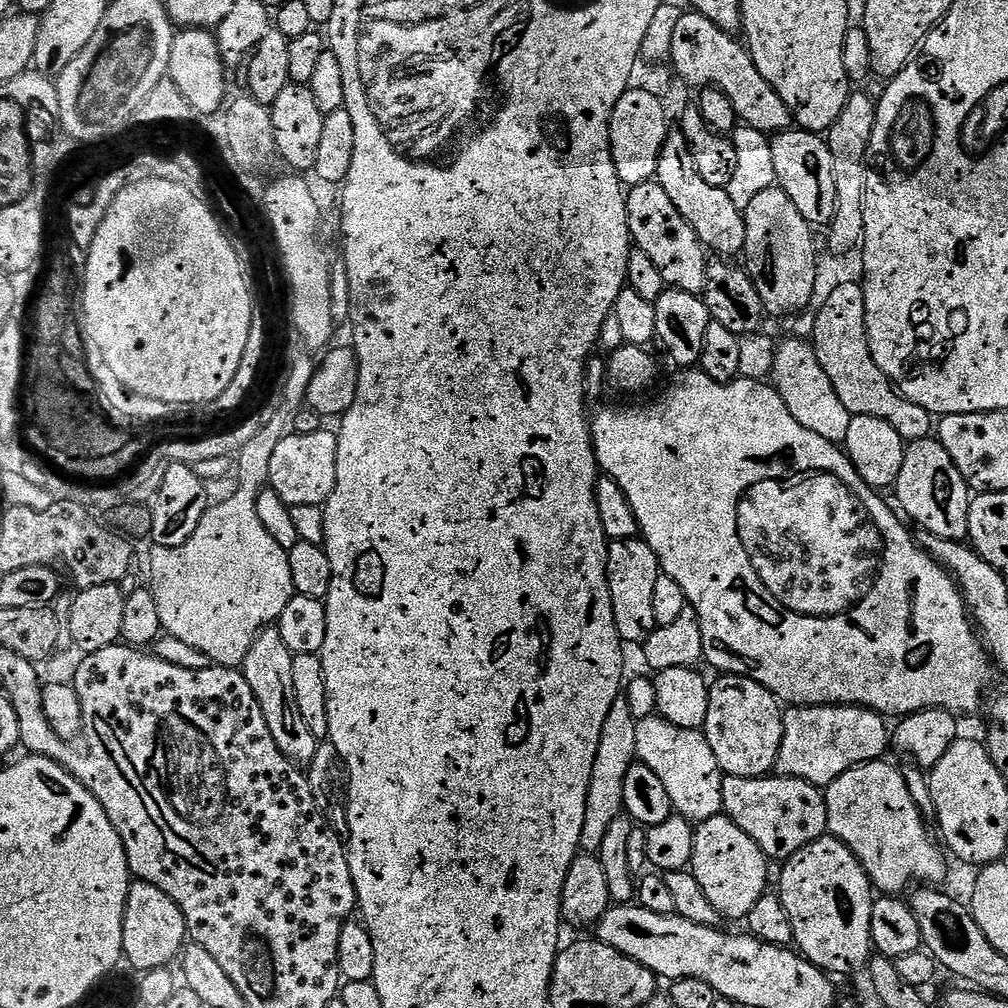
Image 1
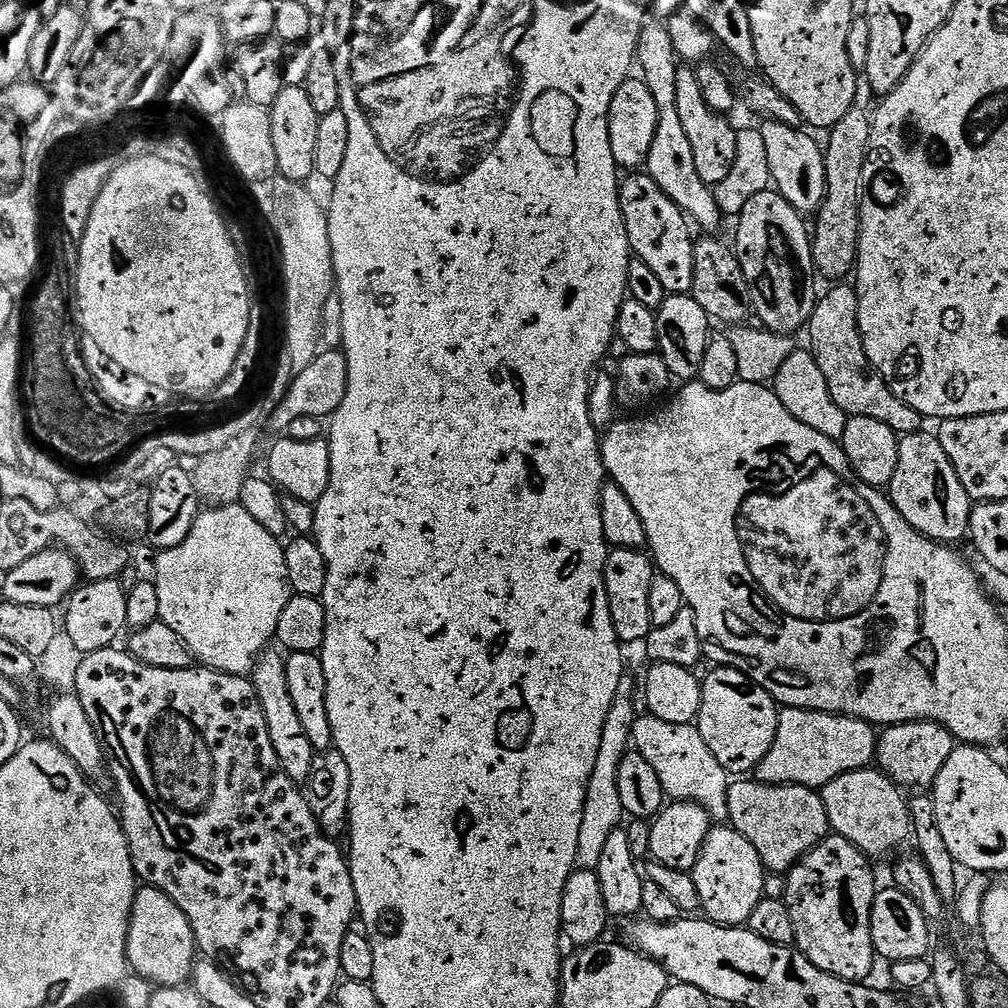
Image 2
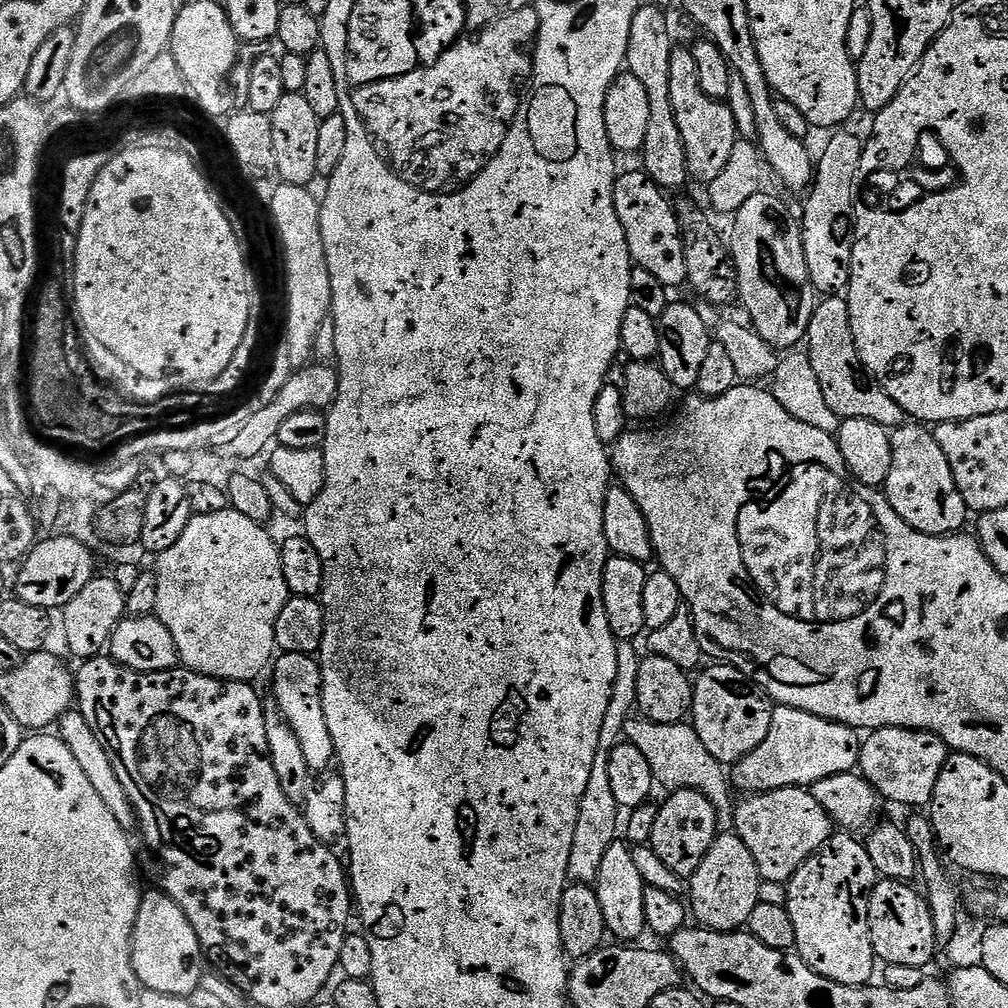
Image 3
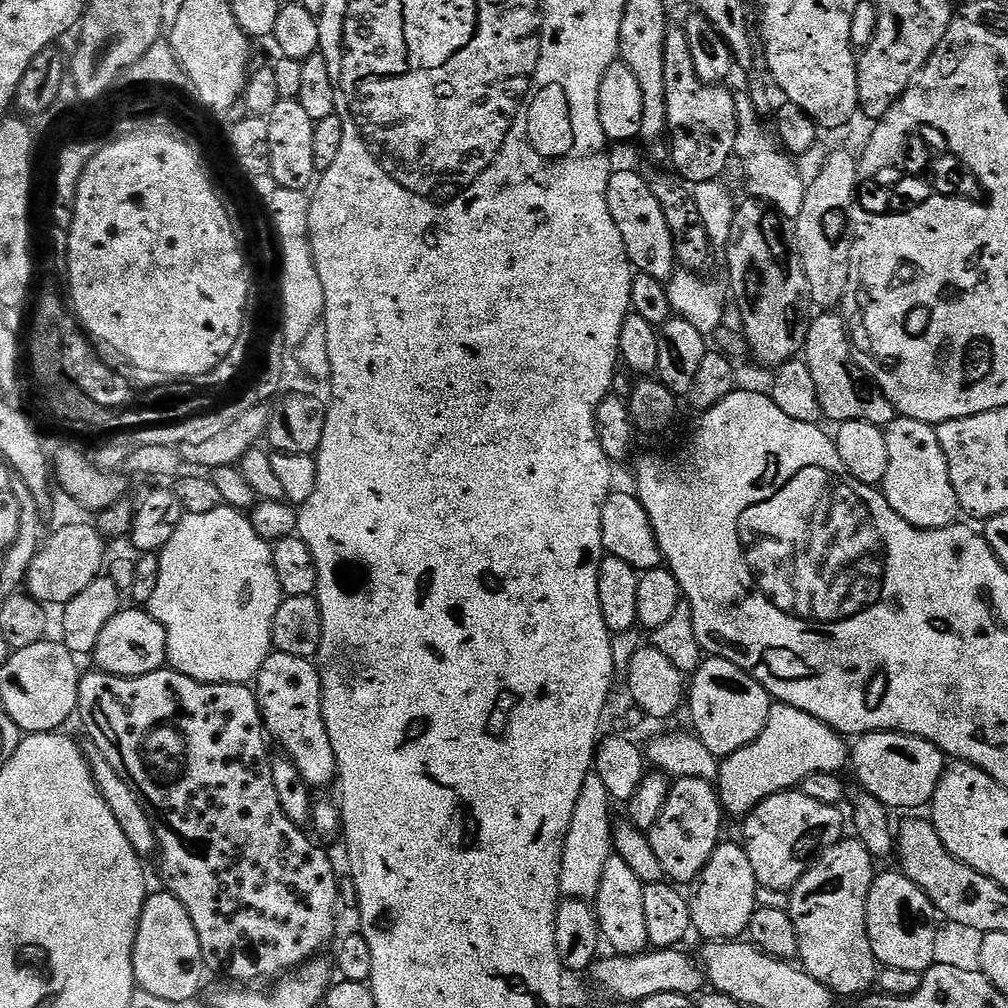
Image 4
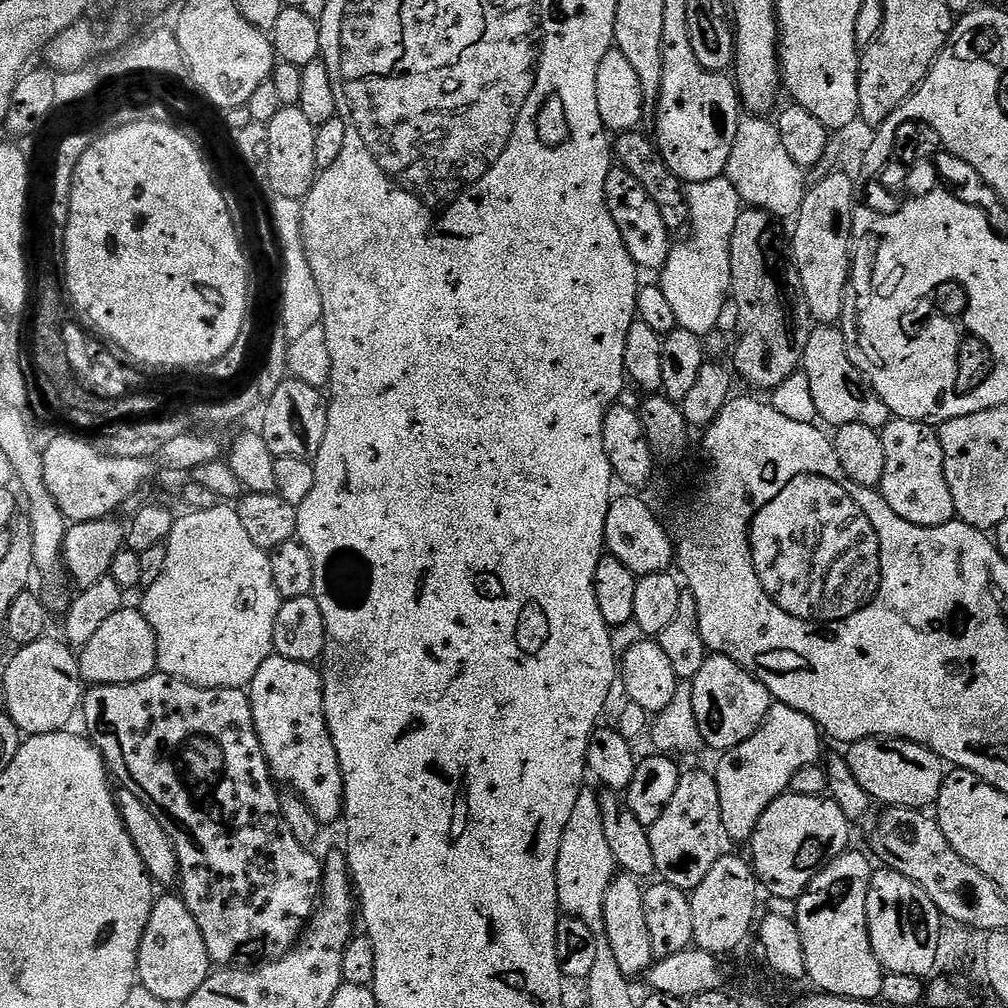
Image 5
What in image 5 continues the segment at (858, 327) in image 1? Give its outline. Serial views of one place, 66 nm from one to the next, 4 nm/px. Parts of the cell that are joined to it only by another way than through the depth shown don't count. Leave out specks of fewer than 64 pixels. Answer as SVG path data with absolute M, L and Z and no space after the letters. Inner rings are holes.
M813 327L806 342L802 371L810 382L810 398L813 400L816 416L832 424L833 429L861 424L883 430L888 425L888 421L893 419L886 402L878 398L878 394L868 383L868 377L854 366L854 362L850 362L844 334L839 327Z

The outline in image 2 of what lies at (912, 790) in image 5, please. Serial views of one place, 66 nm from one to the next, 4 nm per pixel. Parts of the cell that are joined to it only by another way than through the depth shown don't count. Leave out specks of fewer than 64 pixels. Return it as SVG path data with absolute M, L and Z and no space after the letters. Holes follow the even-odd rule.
M929 720L893 724L879 733L874 764L885 776L899 784L901 789L928 790L938 778L938 770L942 770L946 758L950 758L950 754L957 747L958 741L950 730Z

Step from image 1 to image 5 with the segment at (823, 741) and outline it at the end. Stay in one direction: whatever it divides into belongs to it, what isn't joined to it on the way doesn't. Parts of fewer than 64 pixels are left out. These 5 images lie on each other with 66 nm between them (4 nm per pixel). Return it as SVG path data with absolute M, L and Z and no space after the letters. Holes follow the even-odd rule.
M774 702L758 730L738 746L723 753L714 767L718 802L722 810L723 835L732 840L751 841L752 831L758 826L762 814L779 796L791 789L792 779L798 770L811 764L820 764L820 740L818 725L798 710Z

